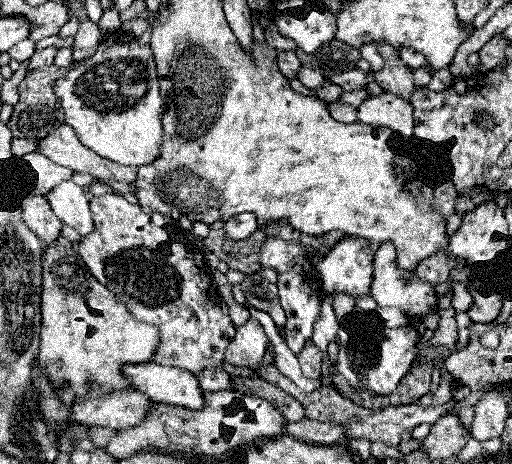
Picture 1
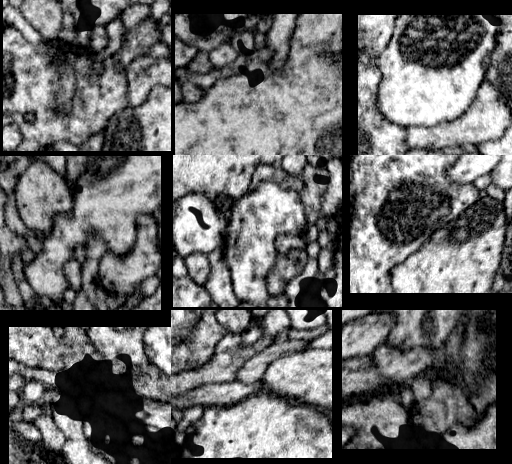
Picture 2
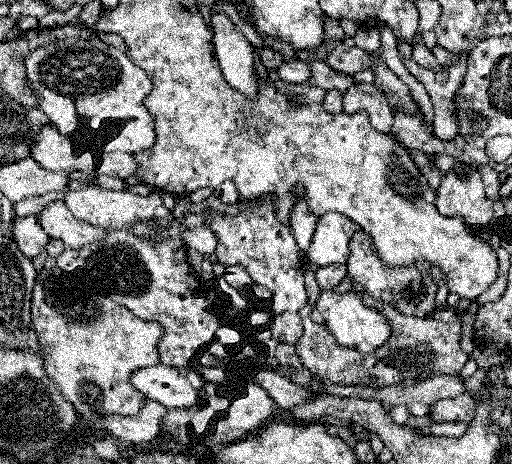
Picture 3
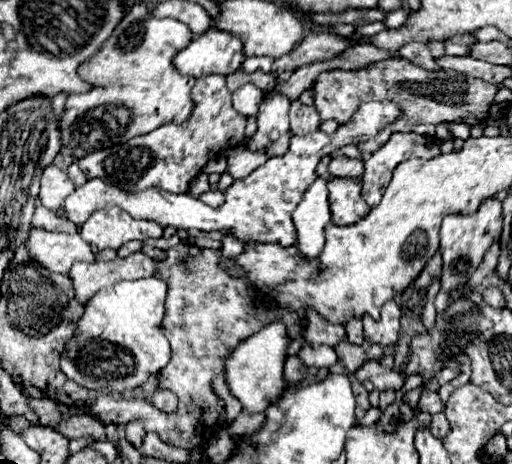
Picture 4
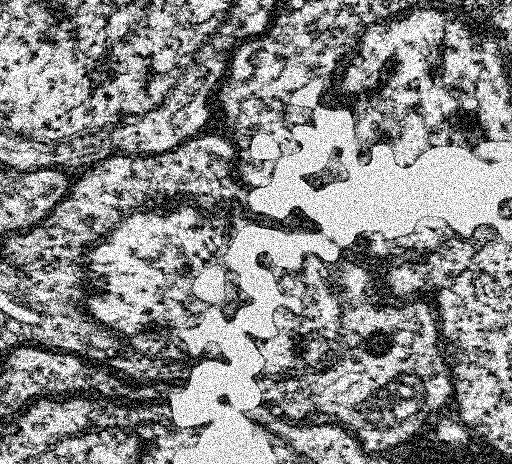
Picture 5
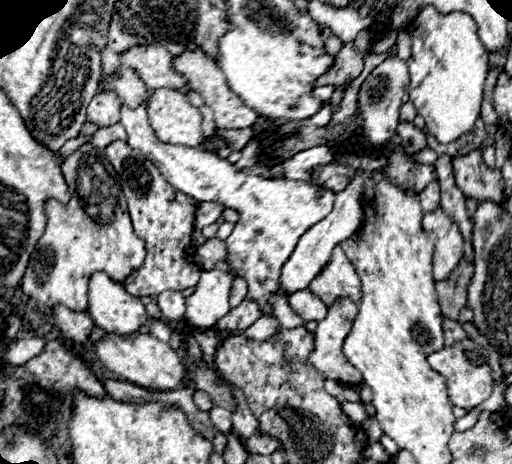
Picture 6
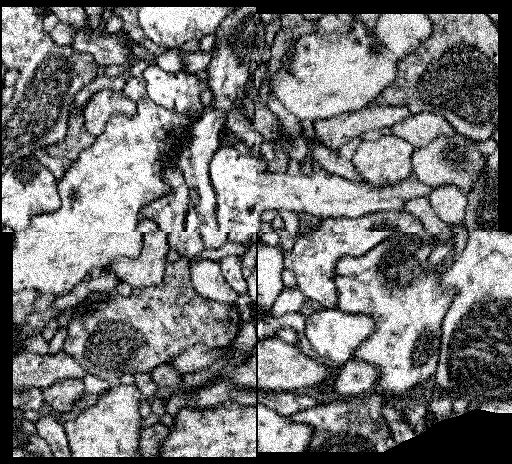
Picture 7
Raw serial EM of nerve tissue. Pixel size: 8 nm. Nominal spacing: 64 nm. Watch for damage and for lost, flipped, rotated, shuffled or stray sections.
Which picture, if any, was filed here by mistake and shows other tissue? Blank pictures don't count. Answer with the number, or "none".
5

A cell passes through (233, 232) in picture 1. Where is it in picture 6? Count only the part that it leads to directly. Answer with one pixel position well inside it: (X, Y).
(300, 162)

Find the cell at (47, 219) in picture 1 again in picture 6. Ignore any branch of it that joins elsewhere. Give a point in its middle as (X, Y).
(103, 109)

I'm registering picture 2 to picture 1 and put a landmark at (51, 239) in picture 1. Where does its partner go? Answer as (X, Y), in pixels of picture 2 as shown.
(505, 183)

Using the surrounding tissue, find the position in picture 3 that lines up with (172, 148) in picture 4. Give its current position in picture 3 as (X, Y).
(159, 292)

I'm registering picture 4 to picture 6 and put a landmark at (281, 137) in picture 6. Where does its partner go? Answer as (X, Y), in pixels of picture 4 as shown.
(190, 270)

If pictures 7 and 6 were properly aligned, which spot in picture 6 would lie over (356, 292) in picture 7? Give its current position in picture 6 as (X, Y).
(122, 267)

